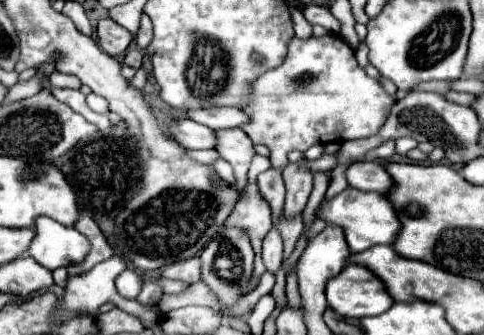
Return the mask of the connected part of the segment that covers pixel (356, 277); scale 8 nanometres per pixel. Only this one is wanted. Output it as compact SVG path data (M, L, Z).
M349 263L337 277L333 277L327 283L327 303L339 317L363 319L363 317L385 313L395 301L393 297L389 297L383 281L371 269L359 263Z

